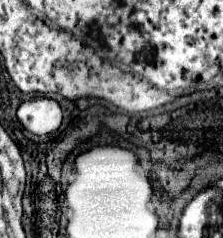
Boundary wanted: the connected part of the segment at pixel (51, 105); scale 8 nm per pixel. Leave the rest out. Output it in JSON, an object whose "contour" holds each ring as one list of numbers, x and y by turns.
{"contour":[[35,97,23,101,17,109,17,117,21,125,35,135,49,135,61,125,61,107,55,99]]}

